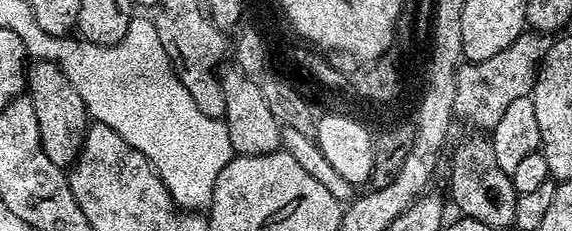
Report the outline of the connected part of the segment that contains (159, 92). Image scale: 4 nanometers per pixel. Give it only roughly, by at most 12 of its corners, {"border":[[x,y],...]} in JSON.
{"border":[[147,16],[114,45],[21,33],[96,124],[204,210],[235,154]]}

